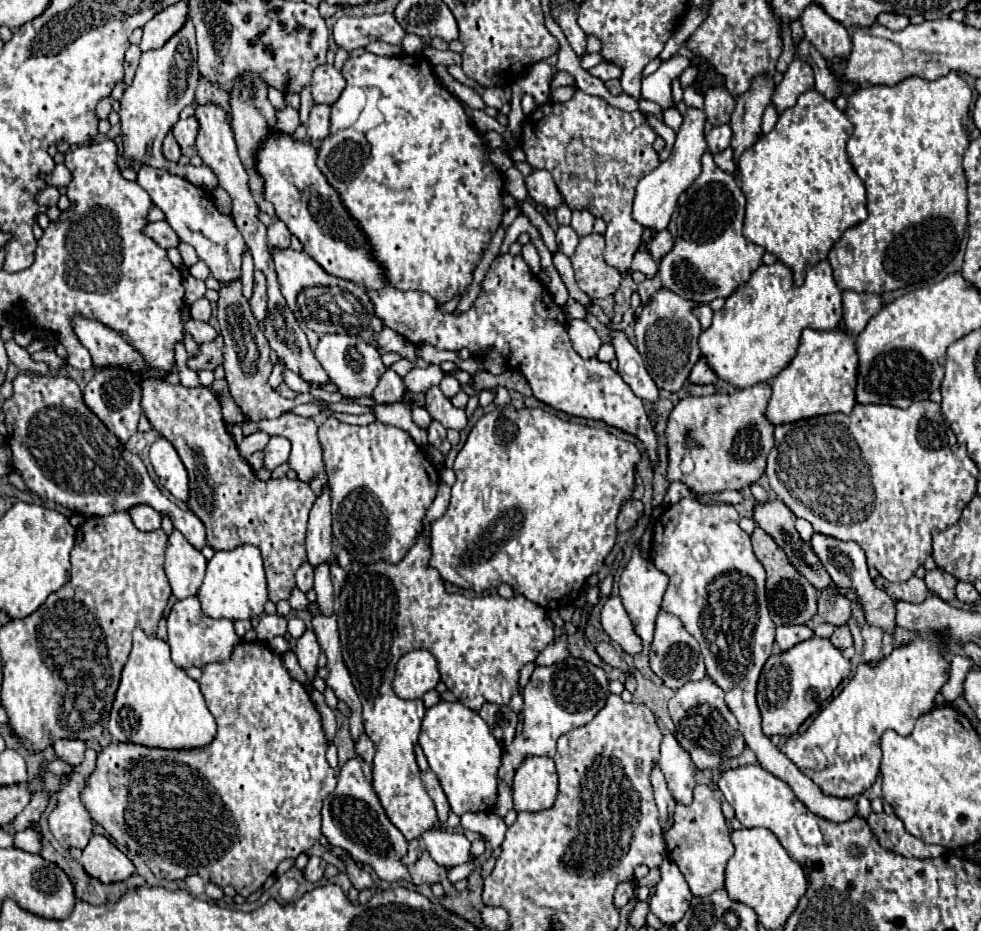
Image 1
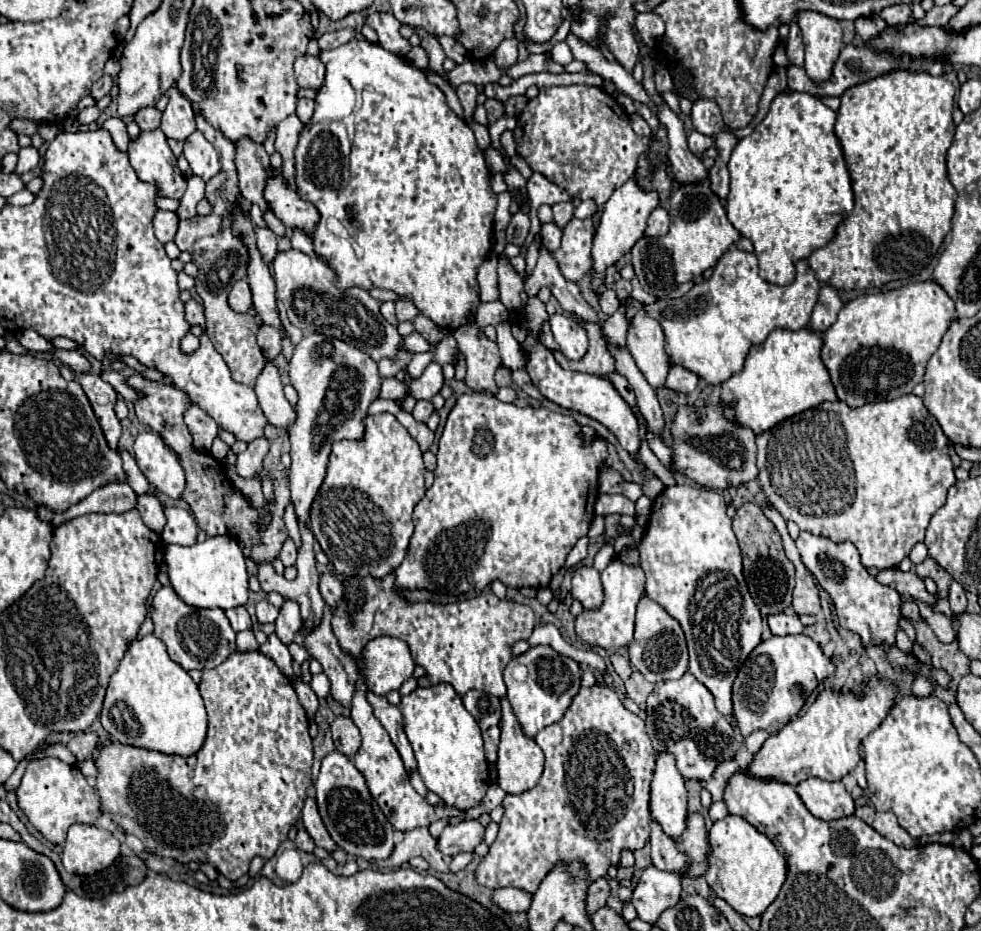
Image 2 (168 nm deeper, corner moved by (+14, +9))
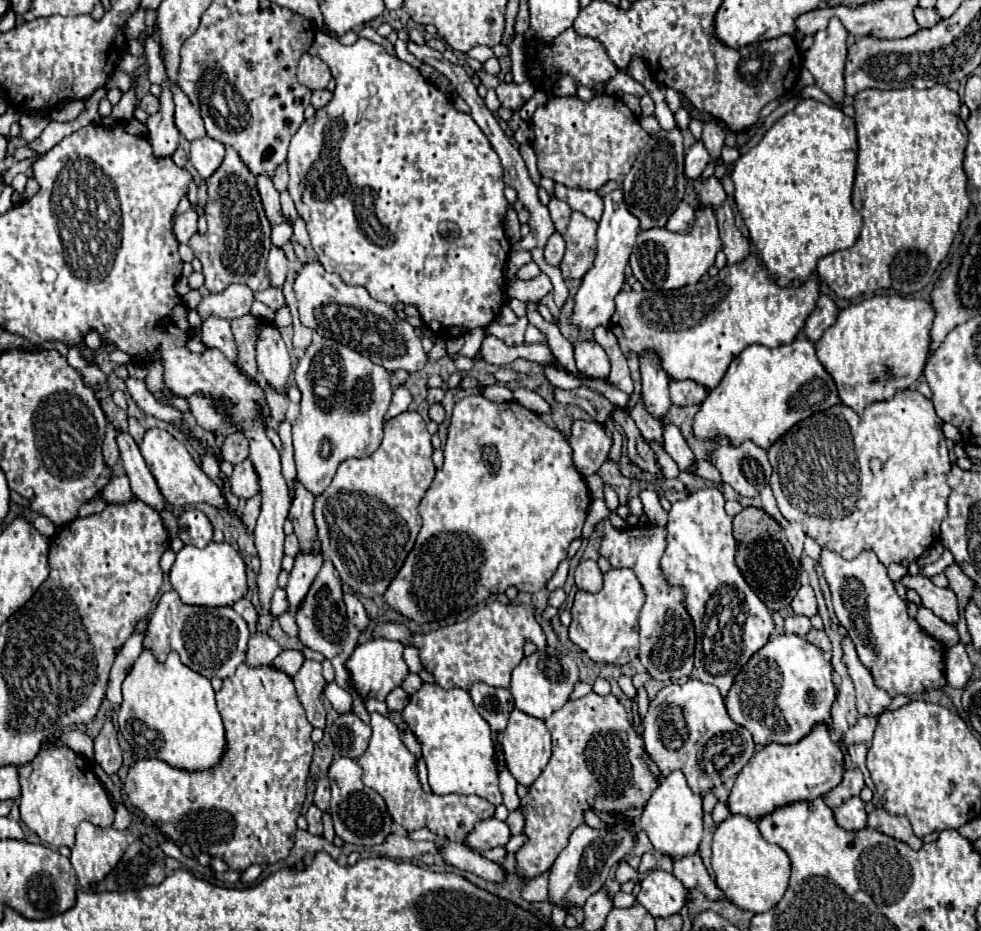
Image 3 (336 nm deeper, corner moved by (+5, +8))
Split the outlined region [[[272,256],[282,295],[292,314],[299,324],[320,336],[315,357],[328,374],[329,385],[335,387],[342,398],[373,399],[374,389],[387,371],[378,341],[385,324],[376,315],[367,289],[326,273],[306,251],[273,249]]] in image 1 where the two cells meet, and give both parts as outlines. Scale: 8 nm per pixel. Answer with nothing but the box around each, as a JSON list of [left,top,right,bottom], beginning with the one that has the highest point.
[[273,249,385,350],[315,334,386,400]]

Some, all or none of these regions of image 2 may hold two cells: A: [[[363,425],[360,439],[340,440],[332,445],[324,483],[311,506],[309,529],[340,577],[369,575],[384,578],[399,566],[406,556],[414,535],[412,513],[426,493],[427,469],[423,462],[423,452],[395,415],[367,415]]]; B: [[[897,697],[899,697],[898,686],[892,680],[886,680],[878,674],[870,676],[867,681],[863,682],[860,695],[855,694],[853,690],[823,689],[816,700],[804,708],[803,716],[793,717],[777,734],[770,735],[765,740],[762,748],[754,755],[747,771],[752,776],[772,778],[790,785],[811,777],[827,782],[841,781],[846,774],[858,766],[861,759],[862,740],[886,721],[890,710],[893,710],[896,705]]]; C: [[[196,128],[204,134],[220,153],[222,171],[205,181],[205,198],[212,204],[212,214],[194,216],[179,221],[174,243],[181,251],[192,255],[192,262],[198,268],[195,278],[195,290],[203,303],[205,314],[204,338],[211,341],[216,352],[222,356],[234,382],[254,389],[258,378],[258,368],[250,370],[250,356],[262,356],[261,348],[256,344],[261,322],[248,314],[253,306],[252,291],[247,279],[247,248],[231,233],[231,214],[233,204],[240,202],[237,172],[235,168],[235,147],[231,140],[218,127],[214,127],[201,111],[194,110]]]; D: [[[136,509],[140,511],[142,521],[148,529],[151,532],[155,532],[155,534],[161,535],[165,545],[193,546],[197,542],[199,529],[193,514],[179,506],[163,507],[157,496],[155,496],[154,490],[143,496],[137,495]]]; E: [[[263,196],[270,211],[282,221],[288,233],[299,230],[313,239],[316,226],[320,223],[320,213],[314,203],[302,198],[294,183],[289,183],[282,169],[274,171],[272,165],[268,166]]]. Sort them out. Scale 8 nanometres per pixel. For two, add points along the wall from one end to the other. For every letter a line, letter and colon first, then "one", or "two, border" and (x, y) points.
A: one
B: one
C: two, border (246, 277), (241, 277), (231, 287), (227, 302), (236, 312), (247, 313)
D: two, border (163, 507), (162, 510), (166, 520), (161, 535)
E: one

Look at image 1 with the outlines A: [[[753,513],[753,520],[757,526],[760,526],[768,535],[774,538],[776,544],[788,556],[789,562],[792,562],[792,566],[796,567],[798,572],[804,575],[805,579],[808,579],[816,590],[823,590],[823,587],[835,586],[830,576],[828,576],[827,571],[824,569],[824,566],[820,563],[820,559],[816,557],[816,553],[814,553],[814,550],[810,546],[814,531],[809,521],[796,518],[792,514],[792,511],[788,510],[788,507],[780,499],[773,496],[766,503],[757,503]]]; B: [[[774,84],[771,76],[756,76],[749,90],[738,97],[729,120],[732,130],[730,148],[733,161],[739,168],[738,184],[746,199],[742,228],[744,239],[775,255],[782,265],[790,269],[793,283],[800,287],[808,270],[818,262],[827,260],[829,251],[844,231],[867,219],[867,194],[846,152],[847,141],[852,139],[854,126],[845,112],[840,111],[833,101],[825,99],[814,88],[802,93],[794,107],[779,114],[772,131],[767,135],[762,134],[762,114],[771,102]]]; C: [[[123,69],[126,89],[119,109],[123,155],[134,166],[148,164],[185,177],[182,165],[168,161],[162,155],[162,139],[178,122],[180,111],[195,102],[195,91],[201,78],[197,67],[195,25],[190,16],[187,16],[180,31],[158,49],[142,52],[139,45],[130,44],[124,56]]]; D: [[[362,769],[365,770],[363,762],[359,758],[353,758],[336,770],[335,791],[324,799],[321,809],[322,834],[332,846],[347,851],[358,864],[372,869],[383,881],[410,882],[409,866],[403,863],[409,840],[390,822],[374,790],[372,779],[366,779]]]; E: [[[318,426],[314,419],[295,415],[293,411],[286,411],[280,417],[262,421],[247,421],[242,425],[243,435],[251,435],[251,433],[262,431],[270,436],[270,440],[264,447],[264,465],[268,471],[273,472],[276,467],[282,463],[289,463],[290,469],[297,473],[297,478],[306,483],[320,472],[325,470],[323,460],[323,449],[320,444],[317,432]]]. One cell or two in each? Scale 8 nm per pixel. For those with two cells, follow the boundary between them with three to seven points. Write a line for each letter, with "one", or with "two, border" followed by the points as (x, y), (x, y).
A: two, border (797, 518), (794, 521), (795, 530), (809, 544)
B: two, border (763, 135), (738, 158), (737, 164)
C: two, border (142, 52), (133, 78), (127, 88)
D: one
E: two, border (270, 436), (283, 436), (288, 441), (290, 449), (287, 461)

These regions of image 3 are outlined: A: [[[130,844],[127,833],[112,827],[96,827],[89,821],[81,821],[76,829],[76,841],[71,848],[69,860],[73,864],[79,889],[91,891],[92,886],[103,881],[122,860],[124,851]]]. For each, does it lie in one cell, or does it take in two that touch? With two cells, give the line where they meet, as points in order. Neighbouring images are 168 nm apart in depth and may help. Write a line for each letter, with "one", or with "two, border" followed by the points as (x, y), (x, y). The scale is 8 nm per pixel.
A: one

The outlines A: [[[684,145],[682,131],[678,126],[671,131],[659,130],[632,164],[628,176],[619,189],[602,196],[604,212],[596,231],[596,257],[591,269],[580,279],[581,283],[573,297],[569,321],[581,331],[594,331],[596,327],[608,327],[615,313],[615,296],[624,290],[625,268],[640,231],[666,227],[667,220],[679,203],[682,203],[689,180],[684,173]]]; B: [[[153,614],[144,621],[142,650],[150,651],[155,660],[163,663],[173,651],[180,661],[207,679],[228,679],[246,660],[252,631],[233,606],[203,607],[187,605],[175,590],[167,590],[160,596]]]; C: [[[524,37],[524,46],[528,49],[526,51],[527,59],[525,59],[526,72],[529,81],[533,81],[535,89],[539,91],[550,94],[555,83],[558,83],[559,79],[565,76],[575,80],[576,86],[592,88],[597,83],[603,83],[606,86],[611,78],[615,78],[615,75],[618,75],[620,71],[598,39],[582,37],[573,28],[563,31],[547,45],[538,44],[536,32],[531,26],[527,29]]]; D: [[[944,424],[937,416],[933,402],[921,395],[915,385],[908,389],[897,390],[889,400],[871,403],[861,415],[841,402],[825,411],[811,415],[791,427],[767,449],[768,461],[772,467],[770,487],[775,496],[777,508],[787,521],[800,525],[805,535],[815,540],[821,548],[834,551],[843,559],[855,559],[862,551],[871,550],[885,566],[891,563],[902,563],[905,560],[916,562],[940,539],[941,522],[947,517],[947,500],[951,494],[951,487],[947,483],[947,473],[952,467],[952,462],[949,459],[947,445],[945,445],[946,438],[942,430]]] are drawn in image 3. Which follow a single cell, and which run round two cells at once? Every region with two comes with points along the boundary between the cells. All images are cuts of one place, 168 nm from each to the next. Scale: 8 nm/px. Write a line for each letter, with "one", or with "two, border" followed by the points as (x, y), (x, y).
A: two, border (621, 187), (623, 203), (638, 220), (640, 230)
B: one
C: one
D: one

